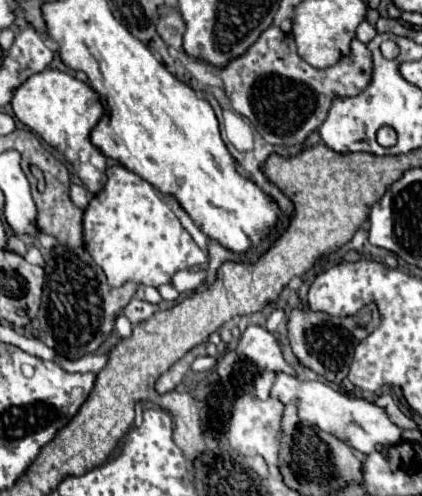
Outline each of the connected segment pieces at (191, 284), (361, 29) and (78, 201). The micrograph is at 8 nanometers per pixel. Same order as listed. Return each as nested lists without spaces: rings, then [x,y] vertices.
[[[178,271],[172,279],[172,285],[180,291],[180,293],[190,293],[196,291],[196,287],[204,281],[206,273],[198,271],[198,273],[190,273],[190,271]]]
[[[362,21],[358,27],[356,27],[356,39],[362,41],[362,43],[368,43],[370,39],[374,39],[376,35],[376,29],[374,25],[370,25],[368,21]]]
[[[72,185],[72,187],[70,187],[70,199],[72,199],[72,203],[74,203],[78,209],[84,211],[84,209],[88,207],[92,195],[90,195],[90,191],[86,191],[84,185]]]

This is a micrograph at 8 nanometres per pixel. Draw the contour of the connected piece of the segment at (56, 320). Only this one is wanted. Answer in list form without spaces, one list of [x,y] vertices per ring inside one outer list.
[[[56,245],[50,253],[50,259],[46,261],[44,271],[46,271],[46,285],[44,285],[42,305],[40,305],[40,313],[38,313],[38,321],[44,331],[44,343],[48,347],[58,349],[64,355],[70,355],[70,359],[96,351],[102,345],[102,341],[110,335],[110,331],[114,329],[114,315],[118,315],[128,305],[128,301],[134,297],[138,285],[124,283],[122,287],[110,287],[104,271],[94,263],[94,259],[90,257],[90,253],[84,247],[76,247],[74,251],[70,251],[70,247]]]

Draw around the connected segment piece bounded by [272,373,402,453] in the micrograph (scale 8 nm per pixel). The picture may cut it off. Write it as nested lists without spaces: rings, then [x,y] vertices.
[[[278,373],[276,385],[272,389],[272,397],[280,399],[284,405],[294,403],[302,421],[320,427],[324,433],[334,435],[356,451],[370,453],[376,445],[394,445],[400,441],[402,429],[390,423],[386,411],[378,407],[372,399],[366,397],[350,397],[336,391],[332,385],[324,381],[298,381],[286,373]]]

